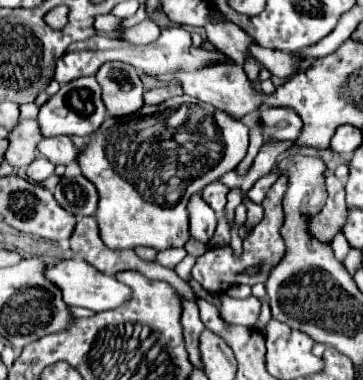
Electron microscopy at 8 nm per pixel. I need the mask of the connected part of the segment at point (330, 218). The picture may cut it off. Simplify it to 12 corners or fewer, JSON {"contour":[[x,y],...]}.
{"contour":[[325,170],[327,202],[307,232],[331,244],[347,222],[345,186]]}

